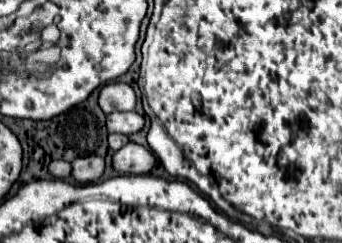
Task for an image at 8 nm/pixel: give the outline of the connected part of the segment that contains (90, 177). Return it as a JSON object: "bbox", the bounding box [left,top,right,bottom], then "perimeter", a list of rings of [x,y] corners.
{"bbox":[73,154,105,182],"perimeter":[[[97,154],[73,160],[73,178],[79,182],[97,182],[105,172],[105,160]]]}

